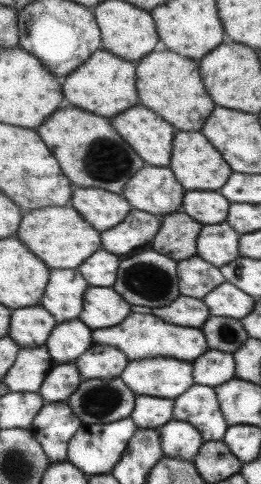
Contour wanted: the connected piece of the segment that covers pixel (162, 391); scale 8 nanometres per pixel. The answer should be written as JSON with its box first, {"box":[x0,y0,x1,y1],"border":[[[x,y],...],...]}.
{"box":[118,357,193,399],"border":[[[171,357],[128,361],[118,376],[135,396],[175,399],[193,384],[191,362]]]}

